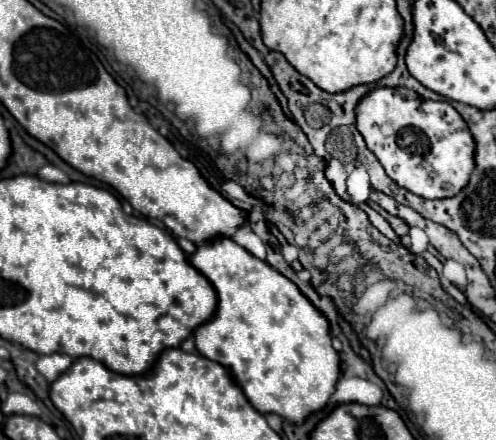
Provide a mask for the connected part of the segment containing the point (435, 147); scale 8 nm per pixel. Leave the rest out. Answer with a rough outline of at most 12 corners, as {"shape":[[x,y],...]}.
{"shape":[[406,87],[358,101],[356,127],[424,199],[468,183],[474,141],[448,101]]}

